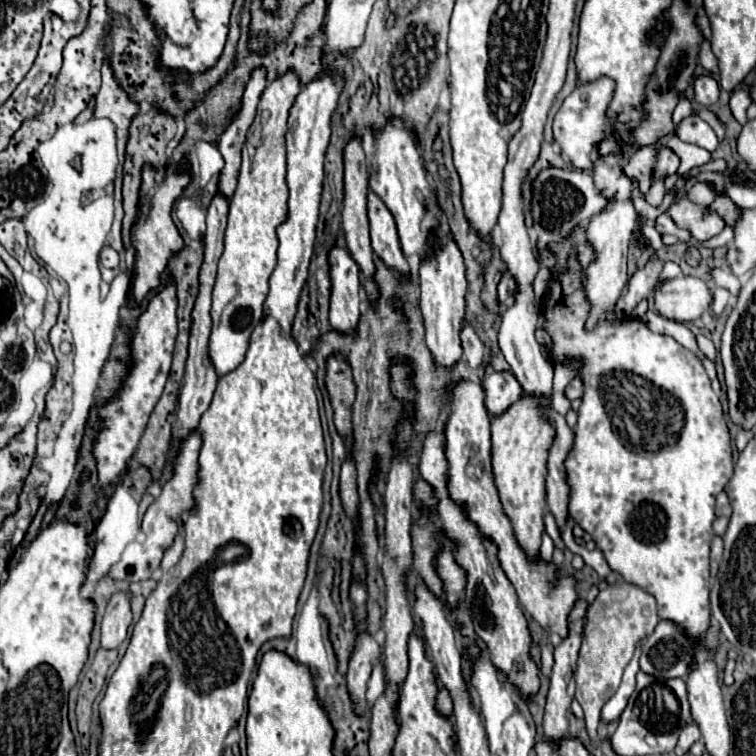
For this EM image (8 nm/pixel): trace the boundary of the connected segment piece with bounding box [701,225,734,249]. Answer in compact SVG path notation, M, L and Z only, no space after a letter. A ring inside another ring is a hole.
M726 225L719 235L716 235L715 237L712 237L707 241L702 242L701 245L703 245L703 247L712 249L727 247L731 245L731 243L733 243L733 239L734 239L733 229L732 227Z

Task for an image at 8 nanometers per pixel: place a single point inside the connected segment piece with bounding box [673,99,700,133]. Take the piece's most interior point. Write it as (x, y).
(684, 109)

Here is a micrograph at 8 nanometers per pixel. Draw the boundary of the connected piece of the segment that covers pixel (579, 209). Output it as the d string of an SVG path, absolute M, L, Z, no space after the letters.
M545 169L539 173L535 187L533 187L533 227L539 235L537 249L539 249L539 273L533 283L535 287L535 299L537 307L541 309L541 299L547 291L547 283L551 281L551 267L555 263L555 257L547 251L547 245L553 241L565 239L571 229L595 213L603 209L603 197L599 197L599 191L595 189L595 183L591 181L591 171L569 171L569 169Z

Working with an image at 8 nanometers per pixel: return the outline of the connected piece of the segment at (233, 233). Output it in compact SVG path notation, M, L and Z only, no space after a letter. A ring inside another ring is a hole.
M287 73L281 79L271 81L257 107L257 115L247 133L247 143L243 147L243 163L239 171L239 185L231 199L229 223L225 229L225 249L219 259L217 281L213 287L211 305L211 335L209 335L209 357L215 365L219 377L231 373L243 363L247 353L249 337L253 327L261 321L263 301L269 291L269 275L277 265L277 227L287 221L287 155L285 155L285 135L287 135L287 113L299 95L299 81L295 73Z

